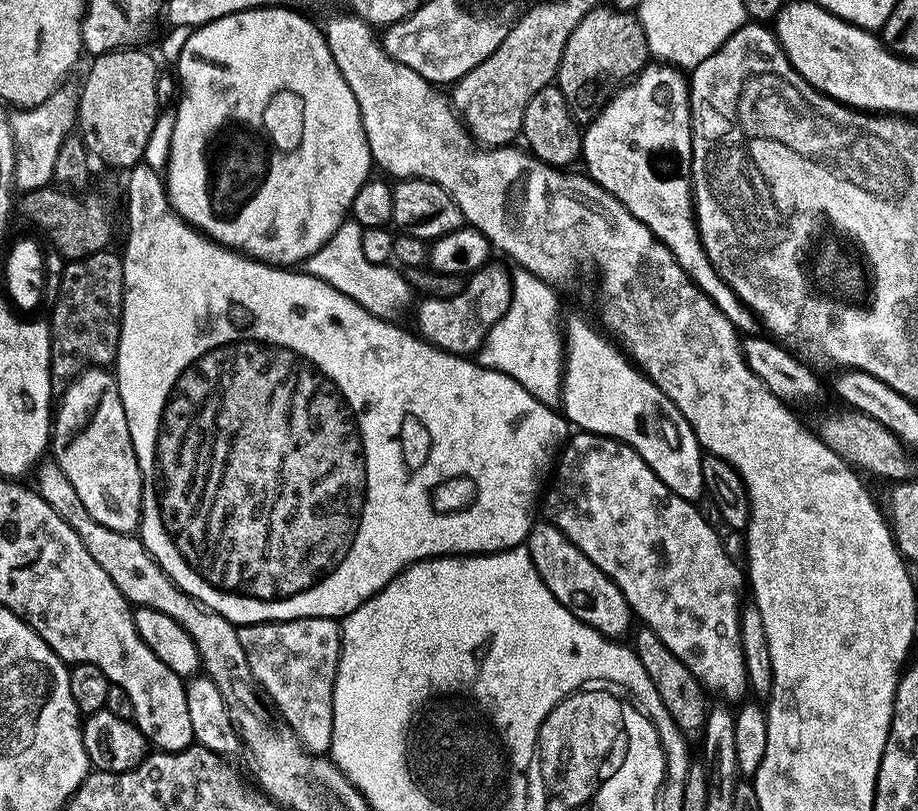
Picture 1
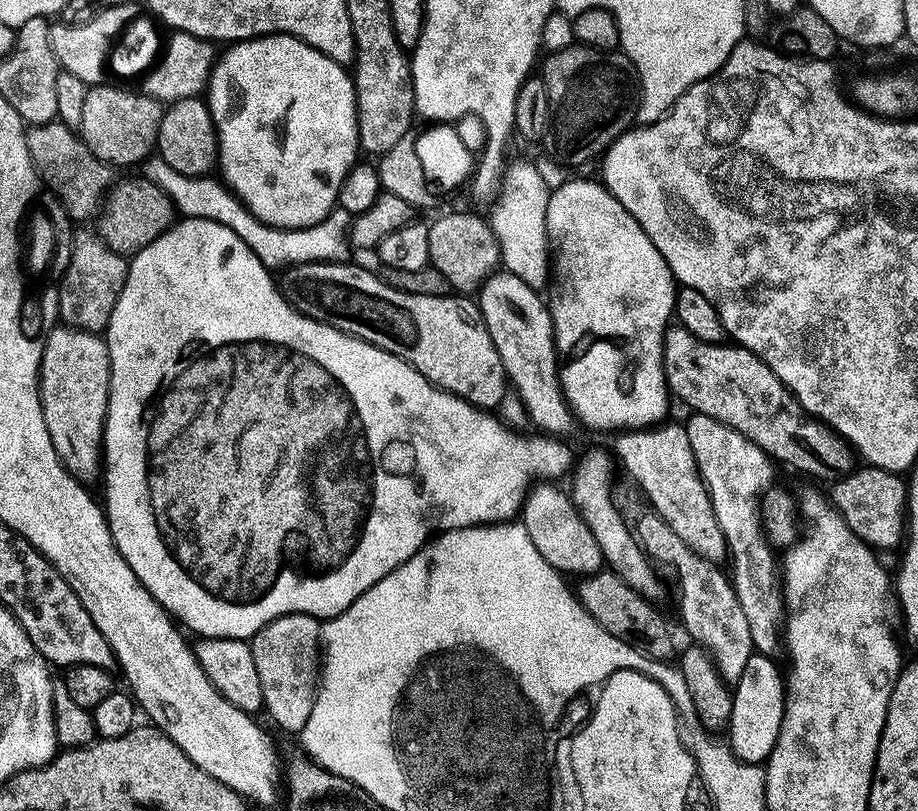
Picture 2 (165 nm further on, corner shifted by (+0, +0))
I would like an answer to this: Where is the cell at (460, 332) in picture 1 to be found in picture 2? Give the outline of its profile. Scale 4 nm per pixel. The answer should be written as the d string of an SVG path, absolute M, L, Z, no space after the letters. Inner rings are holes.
M352 263L297 264L289 267L283 273L284 280L282 276L282 291L303 316L402 358L402 362L414 366L414 370L421 372L435 388L462 398L475 408L496 410L504 395L510 392L510 381L479 307L473 301L471 304L468 298L455 300L452 296L415 296L412 292L391 288L374 273Z

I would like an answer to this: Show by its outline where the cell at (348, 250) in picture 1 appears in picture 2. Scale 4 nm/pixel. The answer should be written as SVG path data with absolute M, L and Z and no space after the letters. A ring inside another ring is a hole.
M161 158L149 159L147 168L147 179L153 180L168 196L170 202L174 202L176 211L181 217L218 222L234 230L234 234L238 234L238 238L242 238L242 242L246 242L246 246L254 250L254 254L269 270L277 270L276 268L284 270L297 264L334 264L349 259L350 229L354 216L348 212L337 210L326 222L318 226L288 232L284 228L275 228L262 223L231 188L220 182L215 184L212 178L187 177L186 174L178 173Z

